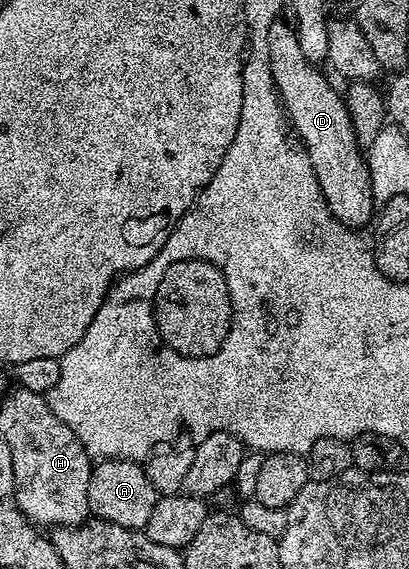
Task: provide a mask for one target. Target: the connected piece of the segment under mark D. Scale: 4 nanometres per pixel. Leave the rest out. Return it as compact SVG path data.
M283 19L271 23L266 35L267 55L276 93L291 123L301 137L317 181L331 213L347 228L361 229L372 222L375 200L366 160L349 120L344 98L301 52L298 32Z

